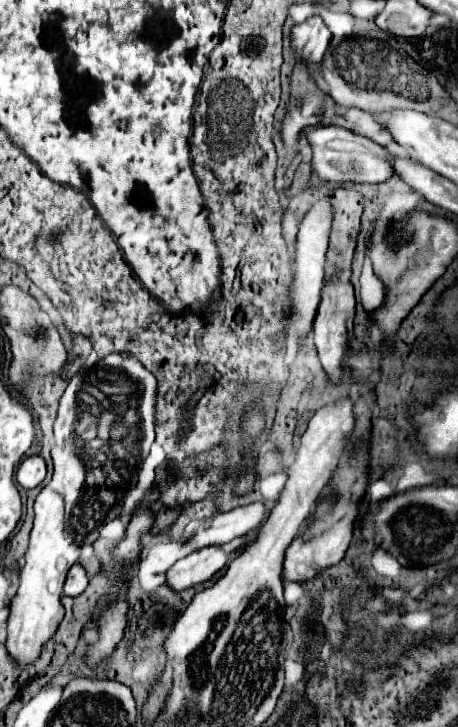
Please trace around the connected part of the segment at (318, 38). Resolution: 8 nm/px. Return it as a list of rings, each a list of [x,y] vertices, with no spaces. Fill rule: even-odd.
[[[319,15],[309,17],[305,23],[291,29],[291,47],[307,65],[317,65],[323,59],[331,41],[331,31]]]

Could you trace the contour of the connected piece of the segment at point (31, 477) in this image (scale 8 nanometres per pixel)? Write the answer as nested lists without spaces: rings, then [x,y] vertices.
[[[39,455],[27,457],[21,461],[19,469],[17,469],[17,481],[23,489],[33,489],[37,485],[41,485],[45,479],[45,461]]]

